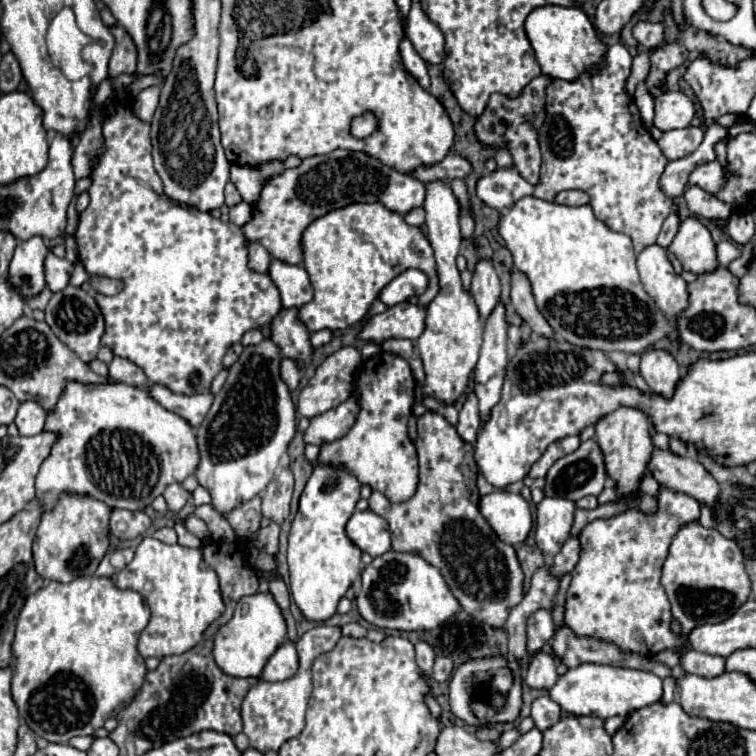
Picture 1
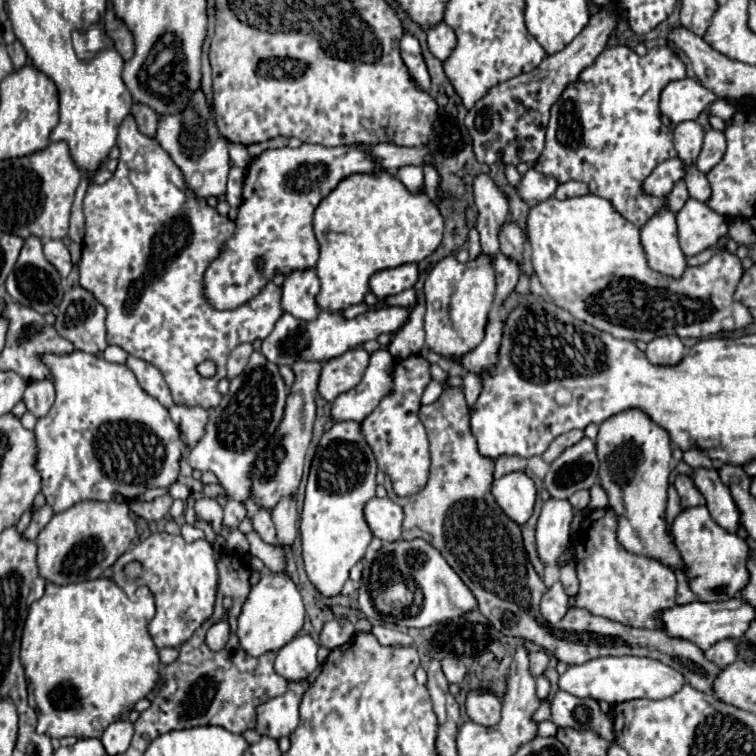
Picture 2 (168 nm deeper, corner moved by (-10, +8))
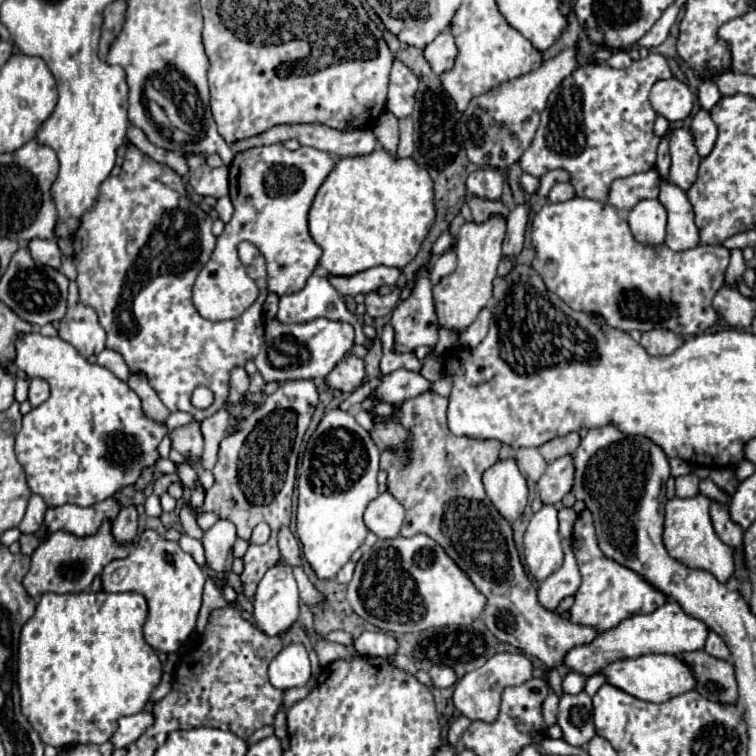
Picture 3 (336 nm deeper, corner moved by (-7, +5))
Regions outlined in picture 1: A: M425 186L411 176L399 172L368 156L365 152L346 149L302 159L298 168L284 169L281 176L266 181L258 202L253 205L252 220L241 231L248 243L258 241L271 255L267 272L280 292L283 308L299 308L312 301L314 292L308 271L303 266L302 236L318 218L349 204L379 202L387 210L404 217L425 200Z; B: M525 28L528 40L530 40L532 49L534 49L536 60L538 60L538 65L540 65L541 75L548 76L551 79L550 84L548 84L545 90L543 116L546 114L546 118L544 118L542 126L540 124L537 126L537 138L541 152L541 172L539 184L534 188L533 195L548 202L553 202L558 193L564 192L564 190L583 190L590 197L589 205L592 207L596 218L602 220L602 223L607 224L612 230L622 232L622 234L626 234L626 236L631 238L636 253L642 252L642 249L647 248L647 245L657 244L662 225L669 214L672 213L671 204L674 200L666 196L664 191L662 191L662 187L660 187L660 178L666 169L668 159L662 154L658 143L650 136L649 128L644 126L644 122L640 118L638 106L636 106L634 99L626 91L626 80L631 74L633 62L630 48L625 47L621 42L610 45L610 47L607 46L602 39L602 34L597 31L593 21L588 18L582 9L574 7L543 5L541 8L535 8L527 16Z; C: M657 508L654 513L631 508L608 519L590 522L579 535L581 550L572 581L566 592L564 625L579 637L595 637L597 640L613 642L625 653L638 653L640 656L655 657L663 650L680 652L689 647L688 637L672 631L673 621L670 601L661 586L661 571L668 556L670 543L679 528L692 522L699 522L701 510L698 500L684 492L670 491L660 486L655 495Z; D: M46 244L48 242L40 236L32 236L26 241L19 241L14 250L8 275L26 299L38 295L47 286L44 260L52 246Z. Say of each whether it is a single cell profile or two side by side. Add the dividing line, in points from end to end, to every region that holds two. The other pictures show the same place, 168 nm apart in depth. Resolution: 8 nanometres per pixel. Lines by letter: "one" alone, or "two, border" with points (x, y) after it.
A: two, border (271, 257), (277, 257), (290, 263), (302, 263)
B: two, border (608, 46), (604, 67), (597, 73), (584, 72), (574, 80), (551, 80)
C: one
D: one

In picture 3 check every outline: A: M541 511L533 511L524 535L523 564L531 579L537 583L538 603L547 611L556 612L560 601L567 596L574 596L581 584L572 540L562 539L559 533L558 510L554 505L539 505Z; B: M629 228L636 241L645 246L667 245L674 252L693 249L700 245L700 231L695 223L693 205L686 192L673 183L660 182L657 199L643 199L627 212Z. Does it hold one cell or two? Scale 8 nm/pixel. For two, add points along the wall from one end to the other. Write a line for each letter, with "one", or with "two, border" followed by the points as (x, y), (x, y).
A: two, border (562, 539), (563, 562), (537, 584)
B: two, border (658, 197), (658, 200), (664, 206), (667, 218), (664, 244)

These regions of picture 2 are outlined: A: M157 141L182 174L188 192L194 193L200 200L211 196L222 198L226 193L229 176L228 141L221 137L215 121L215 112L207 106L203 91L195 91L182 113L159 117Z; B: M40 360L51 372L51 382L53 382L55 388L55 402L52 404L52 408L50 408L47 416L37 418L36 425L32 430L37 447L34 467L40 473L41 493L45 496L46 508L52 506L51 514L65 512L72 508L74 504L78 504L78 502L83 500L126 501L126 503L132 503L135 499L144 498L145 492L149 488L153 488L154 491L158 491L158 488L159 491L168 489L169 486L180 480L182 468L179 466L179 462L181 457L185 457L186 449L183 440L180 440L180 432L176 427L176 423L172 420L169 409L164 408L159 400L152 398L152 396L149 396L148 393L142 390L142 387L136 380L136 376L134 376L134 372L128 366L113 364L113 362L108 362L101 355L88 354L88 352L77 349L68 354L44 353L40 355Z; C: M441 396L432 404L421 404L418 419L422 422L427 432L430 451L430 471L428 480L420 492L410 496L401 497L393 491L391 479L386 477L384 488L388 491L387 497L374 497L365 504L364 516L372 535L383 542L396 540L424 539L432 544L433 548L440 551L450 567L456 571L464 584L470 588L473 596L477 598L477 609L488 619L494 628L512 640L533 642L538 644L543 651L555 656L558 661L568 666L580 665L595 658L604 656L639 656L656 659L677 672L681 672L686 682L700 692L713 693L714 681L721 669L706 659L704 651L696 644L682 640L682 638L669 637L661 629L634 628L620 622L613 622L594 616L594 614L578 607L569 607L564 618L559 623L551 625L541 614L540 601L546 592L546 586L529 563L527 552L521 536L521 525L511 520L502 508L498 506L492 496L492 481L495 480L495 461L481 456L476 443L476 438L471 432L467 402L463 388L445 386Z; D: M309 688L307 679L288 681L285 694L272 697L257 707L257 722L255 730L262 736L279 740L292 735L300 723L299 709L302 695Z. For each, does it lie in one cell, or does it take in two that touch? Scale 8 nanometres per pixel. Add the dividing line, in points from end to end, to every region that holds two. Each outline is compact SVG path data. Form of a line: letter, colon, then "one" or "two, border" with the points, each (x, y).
A: one
B: one
C: two, border (387, 497), (395, 501), (403, 512), (404, 517), (400, 530), (401, 538)
D: one

